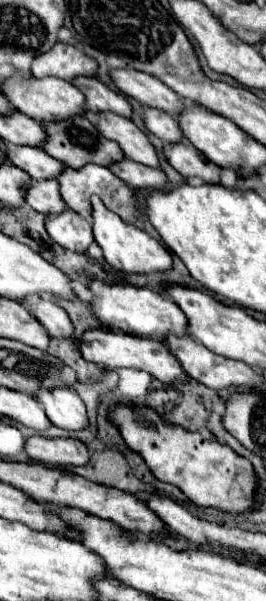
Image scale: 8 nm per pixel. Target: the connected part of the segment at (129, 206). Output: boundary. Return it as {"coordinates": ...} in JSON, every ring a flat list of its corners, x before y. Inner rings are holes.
{"coordinates":[[87,164,87,166,83,166,83,168,79,168,79,170,67,166,67,168,63,168,63,172,57,176,57,182,59,182,59,194,61,194,61,198,65,200,65,204,67,204,71,210,75,210,77,214,81,214,83,218,87,218,87,220,91,220,91,212,89,212,91,200,89,200,89,198,91,198,93,194,97,194,109,210,113,210,113,212,119,214,125,222,131,222,131,224,137,224,137,214,143,210,143,198,135,196,133,190,131,190,125,182,117,180,105,166]]}

